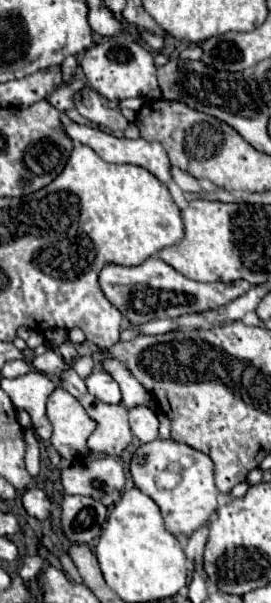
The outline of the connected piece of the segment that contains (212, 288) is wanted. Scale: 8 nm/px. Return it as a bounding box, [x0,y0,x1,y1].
[99,257,251,325]

